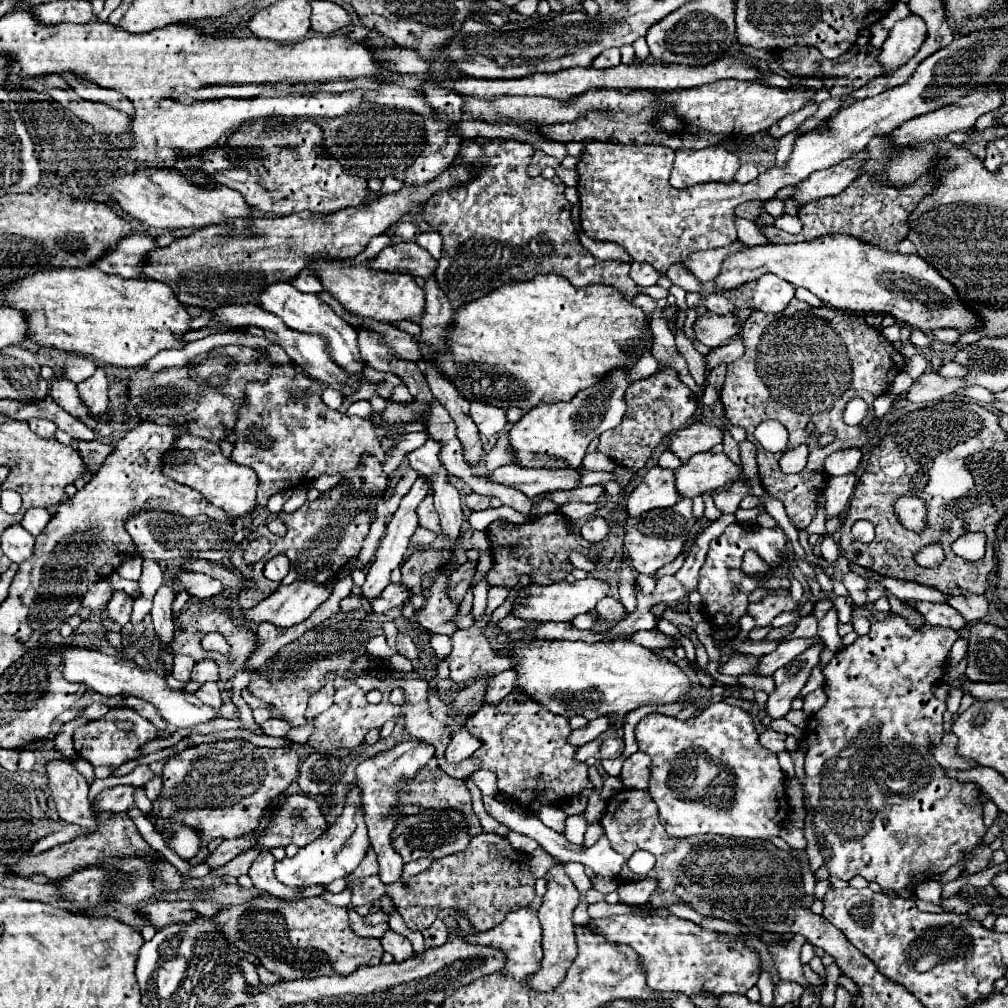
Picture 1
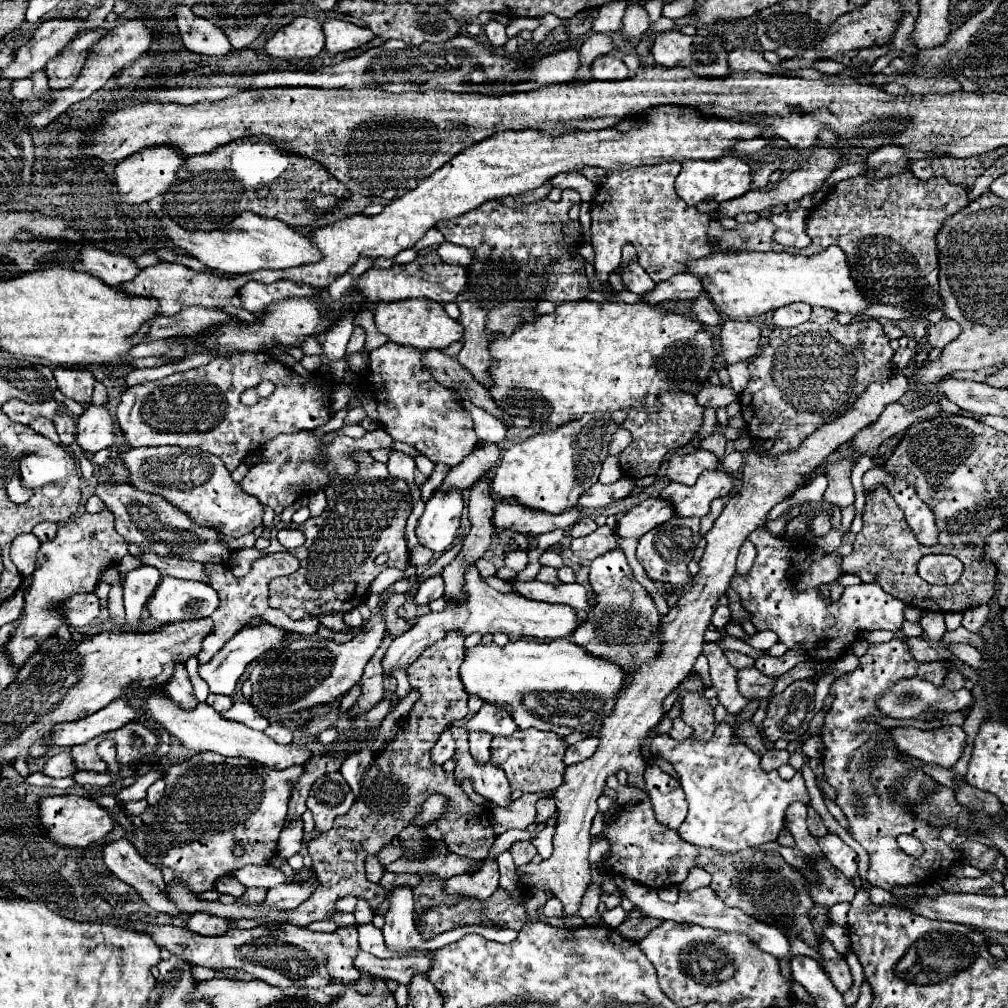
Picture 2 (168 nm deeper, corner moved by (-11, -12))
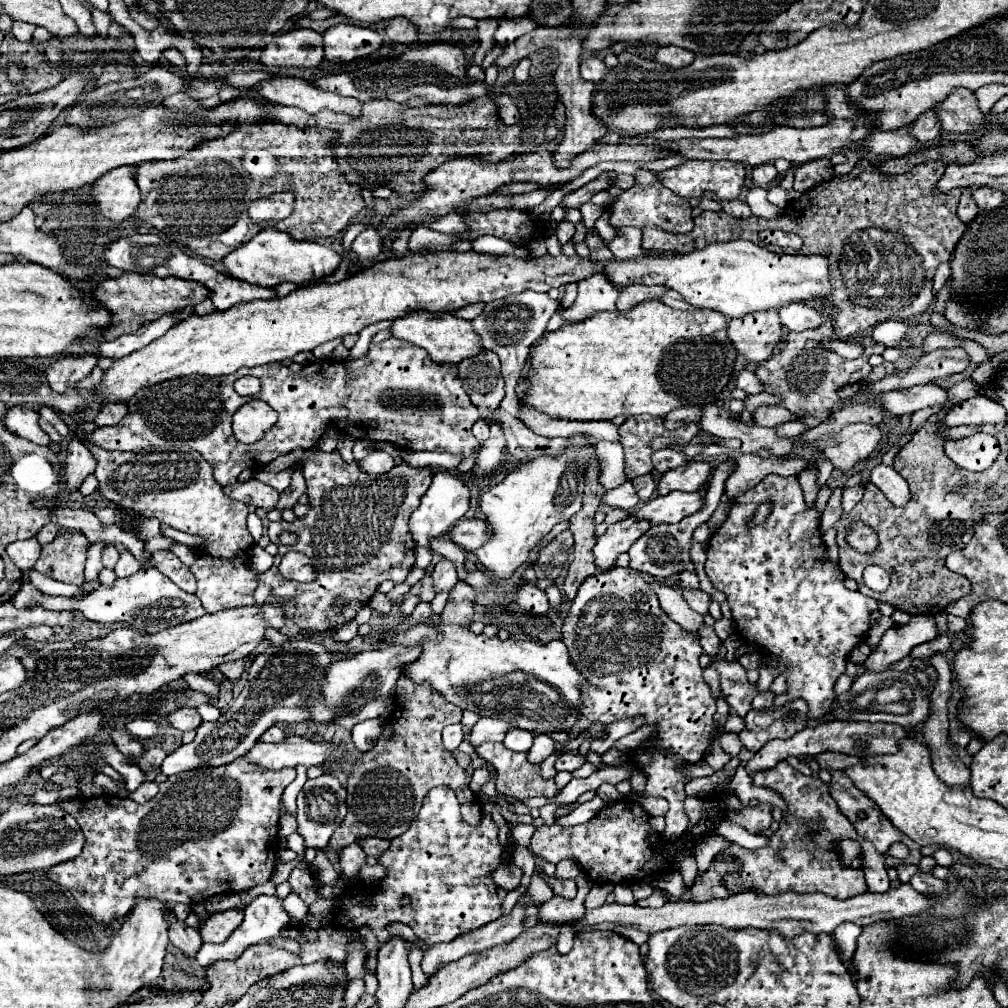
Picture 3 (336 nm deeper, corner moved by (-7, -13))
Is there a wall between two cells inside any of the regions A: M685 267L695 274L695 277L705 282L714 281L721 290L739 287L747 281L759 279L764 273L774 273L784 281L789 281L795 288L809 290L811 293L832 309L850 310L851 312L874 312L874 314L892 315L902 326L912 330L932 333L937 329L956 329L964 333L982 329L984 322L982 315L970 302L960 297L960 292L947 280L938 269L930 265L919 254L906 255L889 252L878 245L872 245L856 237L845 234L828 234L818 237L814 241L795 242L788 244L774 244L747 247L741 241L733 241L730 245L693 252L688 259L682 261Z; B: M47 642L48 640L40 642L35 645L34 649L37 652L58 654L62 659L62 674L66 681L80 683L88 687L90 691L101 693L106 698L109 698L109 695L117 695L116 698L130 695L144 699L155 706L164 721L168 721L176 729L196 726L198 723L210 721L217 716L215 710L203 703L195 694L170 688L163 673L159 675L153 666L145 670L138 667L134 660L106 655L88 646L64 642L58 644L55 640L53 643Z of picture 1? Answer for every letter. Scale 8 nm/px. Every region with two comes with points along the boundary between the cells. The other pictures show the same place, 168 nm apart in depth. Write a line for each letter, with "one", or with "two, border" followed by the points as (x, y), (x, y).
A: two, border (746, 248), (734, 251), (722, 262), (716, 280)
B: one

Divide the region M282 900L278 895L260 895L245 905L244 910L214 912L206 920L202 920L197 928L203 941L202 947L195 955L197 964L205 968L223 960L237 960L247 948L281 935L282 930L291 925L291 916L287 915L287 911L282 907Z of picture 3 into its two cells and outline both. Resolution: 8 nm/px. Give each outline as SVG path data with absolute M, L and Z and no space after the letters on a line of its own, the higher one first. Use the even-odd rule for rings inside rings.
M278 895L256 896L250 904L244 906L242 924L233 930L228 940L221 944L202 943L202 947L195 955L197 964L205 968L217 962L223 962L223 960L237 960L244 951L247 951L247 948L265 943L268 939L281 935L282 930L291 925L291 916L287 915L287 911L282 907L282 900Z
M229 909L210 914L197 928L203 943L221 944L243 921L243 910Z

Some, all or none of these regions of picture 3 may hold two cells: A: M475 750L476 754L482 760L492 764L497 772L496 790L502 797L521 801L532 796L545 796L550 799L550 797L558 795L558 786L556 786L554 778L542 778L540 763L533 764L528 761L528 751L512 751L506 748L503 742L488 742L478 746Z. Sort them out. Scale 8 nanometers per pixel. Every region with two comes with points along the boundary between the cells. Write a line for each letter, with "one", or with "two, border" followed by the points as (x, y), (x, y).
A: one

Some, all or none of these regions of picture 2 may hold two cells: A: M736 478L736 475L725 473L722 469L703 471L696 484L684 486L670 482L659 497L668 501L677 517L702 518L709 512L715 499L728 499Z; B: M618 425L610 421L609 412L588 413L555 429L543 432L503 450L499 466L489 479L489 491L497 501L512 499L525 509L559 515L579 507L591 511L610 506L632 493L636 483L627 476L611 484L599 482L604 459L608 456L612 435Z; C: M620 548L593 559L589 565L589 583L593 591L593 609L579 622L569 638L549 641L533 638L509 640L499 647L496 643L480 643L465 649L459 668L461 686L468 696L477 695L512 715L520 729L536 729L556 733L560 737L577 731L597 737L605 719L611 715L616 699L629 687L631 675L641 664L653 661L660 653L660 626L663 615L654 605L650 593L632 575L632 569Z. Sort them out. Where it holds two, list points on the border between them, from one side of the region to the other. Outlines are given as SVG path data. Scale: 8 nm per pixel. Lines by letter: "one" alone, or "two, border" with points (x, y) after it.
A: one
B: two, border (598, 482), (578, 500), (578, 506)
C: two, border (570, 637), (594, 657), (619, 666), (624, 673), (624, 688)

